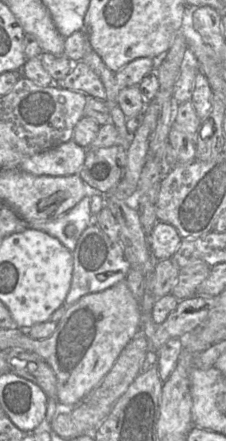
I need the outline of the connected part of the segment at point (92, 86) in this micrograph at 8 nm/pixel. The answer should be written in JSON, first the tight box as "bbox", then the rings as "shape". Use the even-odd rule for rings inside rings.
{"bbox":[53,61,106,99],"shape":[[[84,61],[75,62],[70,73],[54,81],[53,86],[83,92],[96,99],[106,99],[106,90],[100,77]]]}

